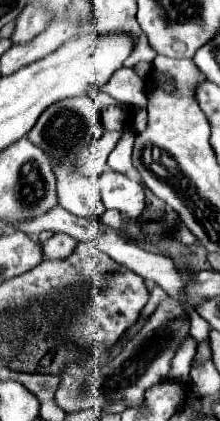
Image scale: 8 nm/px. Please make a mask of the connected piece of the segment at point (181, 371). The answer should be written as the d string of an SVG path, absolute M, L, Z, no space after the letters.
M187 338L185 340L185 346L177 352L177 358L173 360L173 368L169 372L169 378L171 380L183 380L185 384L189 382L189 364L191 364L191 358L193 354L197 352L197 344L193 338Z

